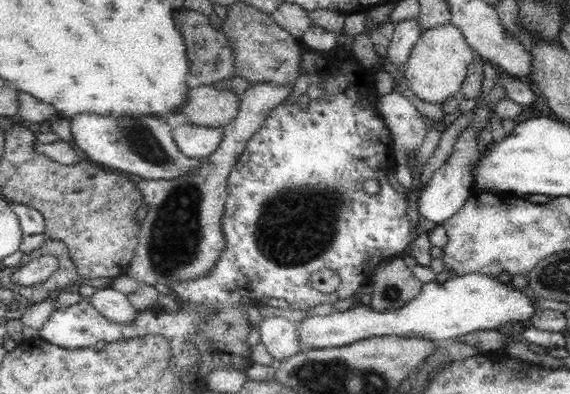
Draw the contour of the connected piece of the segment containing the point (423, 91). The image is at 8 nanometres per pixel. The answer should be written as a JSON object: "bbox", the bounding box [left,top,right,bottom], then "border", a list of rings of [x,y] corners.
{"bbox":[403,23,476,107],"border":[[[450,23],[440,26],[436,30],[428,30],[421,34],[414,50],[410,53],[410,60],[403,71],[408,88],[418,99],[441,107],[449,98],[461,98],[462,84],[467,76],[470,64],[476,54],[466,43],[464,36]]]}

